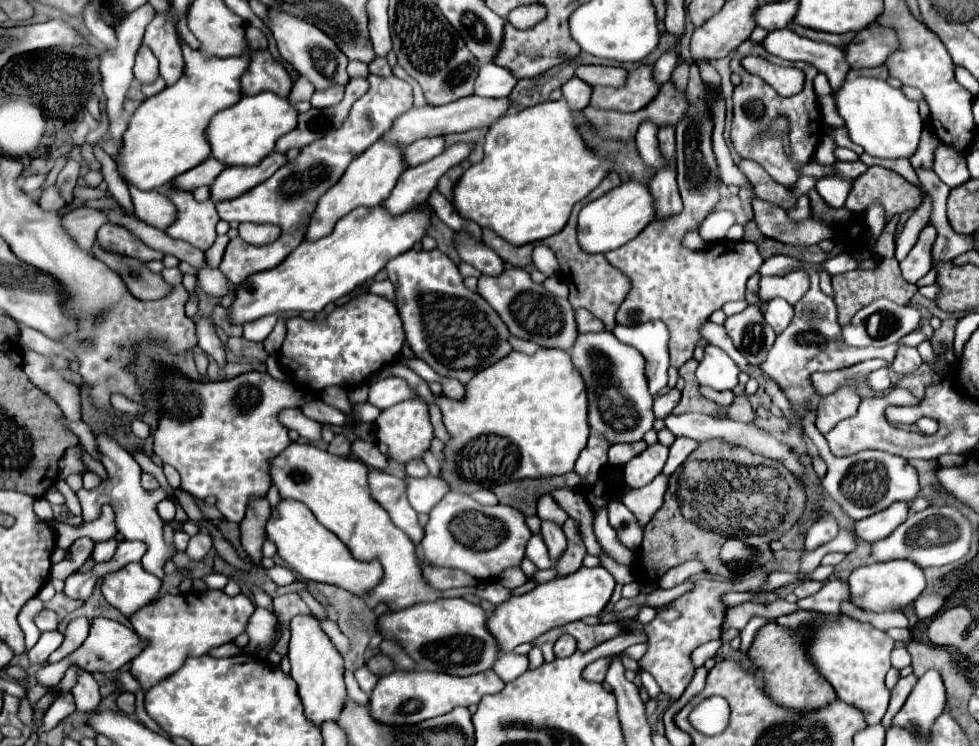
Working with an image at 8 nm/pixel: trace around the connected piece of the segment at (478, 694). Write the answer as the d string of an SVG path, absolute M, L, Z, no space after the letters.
M394 670L394 672L390 672L390 676L382 676L378 680L376 688L372 690L368 708L370 708L370 714L382 724L416 724L416 722L446 714L446 712L454 710L456 706L478 704L484 694L496 694L502 688L504 688L504 682L494 670L480 672L480 674L474 674L474 676L464 676L464 678L452 676L452 674L442 674L442 672L428 672L428 670Z

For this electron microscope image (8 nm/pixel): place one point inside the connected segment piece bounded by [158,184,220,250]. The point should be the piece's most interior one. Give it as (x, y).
(195, 222)

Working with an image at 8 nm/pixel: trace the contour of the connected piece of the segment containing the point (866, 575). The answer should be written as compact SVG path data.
M888 560L888 562L874 562L856 568L850 578L850 594L852 602L868 612L890 612L896 606L906 606L914 602L920 592L926 588L924 570L914 564L912 560Z

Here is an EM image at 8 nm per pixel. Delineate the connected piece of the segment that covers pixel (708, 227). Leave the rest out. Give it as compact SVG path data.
M720 210L720 212L712 212L700 226L700 236L706 242L716 242L716 240L724 240L726 232L730 230L730 226L736 224L736 216L730 210Z

